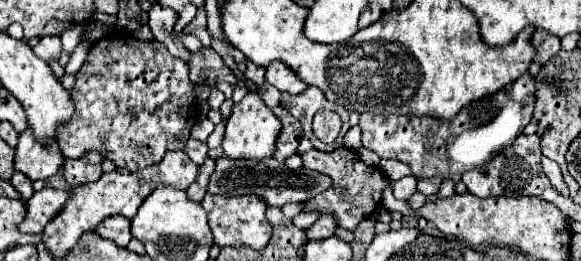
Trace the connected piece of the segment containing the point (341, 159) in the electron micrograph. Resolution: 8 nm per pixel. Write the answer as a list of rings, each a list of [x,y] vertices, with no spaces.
[[[343,145],[337,147],[331,153],[311,149],[311,151],[303,153],[301,159],[303,159],[305,167],[309,167],[313,171],[319,171],[319,173],[325,173],[325,175],[331,175],[331,179],[333,179],[331,189],[327,189],[319,197],[313,197],[311,201],[303,203],[303,209],[301,209],[303,213],[333,215],[339,227],[345,227],[345,229],[353,231],[361,219],[369,217],[375,209],[381,207],[381,197],[383,197],[383,189],[387,187],[387,177],[377,167],[365,165],[359,159],[357,151],[351,151]]]

